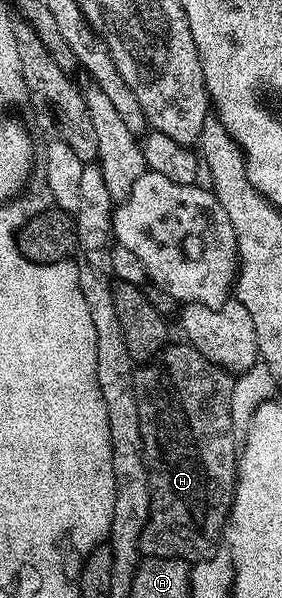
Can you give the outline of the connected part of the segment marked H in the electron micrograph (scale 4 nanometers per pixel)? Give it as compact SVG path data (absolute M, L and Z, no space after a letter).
M188 342L180 343L162 348L133 373L135 406L139 406L139 434L151 493L149 517L143 526L139 552L142 557L196 562L210 555L218 547L217 539L222 539L237 483L239 436L231 418L234 377L215 362L203 358L203 354Z

